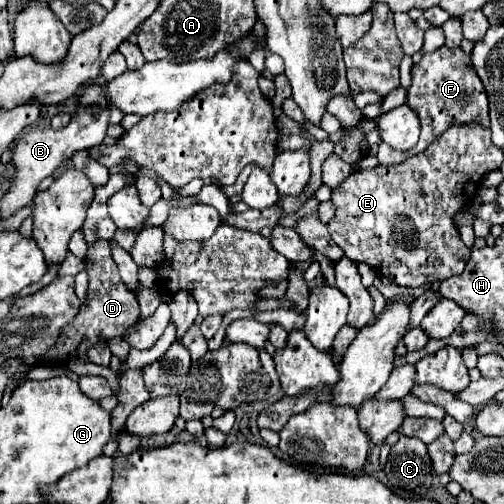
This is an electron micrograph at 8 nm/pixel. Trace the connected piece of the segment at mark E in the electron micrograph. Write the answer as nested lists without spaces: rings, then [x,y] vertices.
[[[473,122],[451,126],[441,136],[437,136],[427,146],[427,150],[407,158],[397,166],[375,166],[373,170],[357,170],[347,176],[343,186],[333,190],[333,204],[337,212],[327,224],[329,234],[347,258],[369,264],[373,270],[377,270],[377,274],[391,278],[399,286],[419,288],[455,276],[465,268],[471,250],[463,244],[453,224],[453,216],[475,196],[481,178],[487,172],[499,168],[501,162],[503,152],[491,142],[489,128]]]

